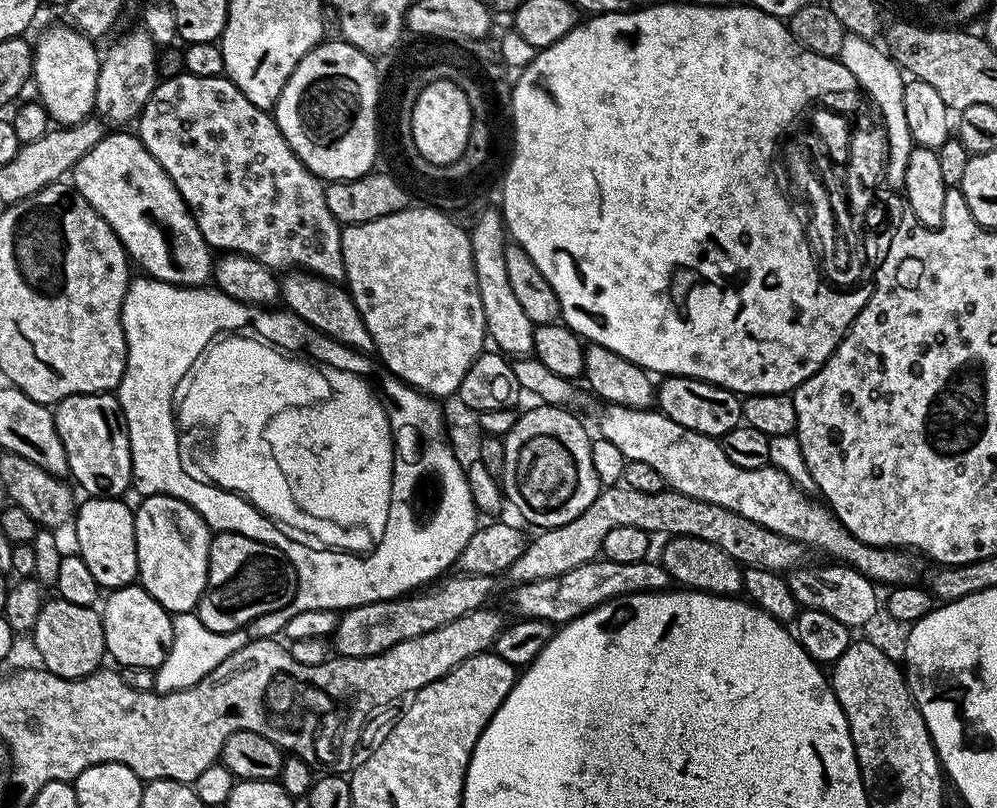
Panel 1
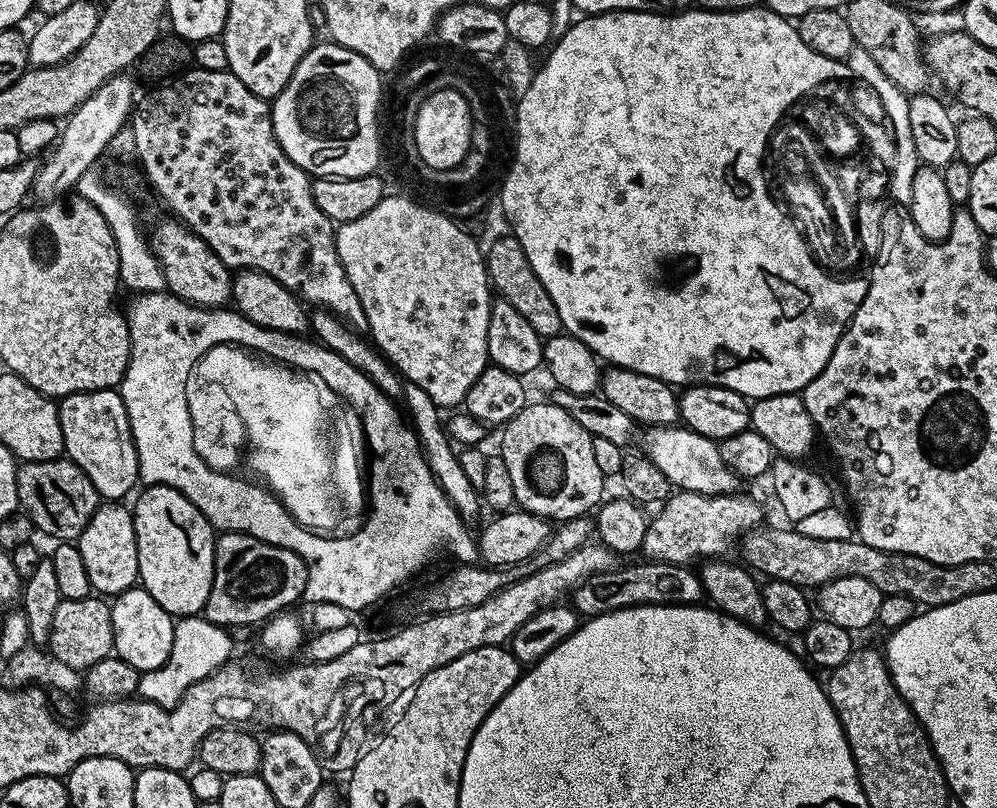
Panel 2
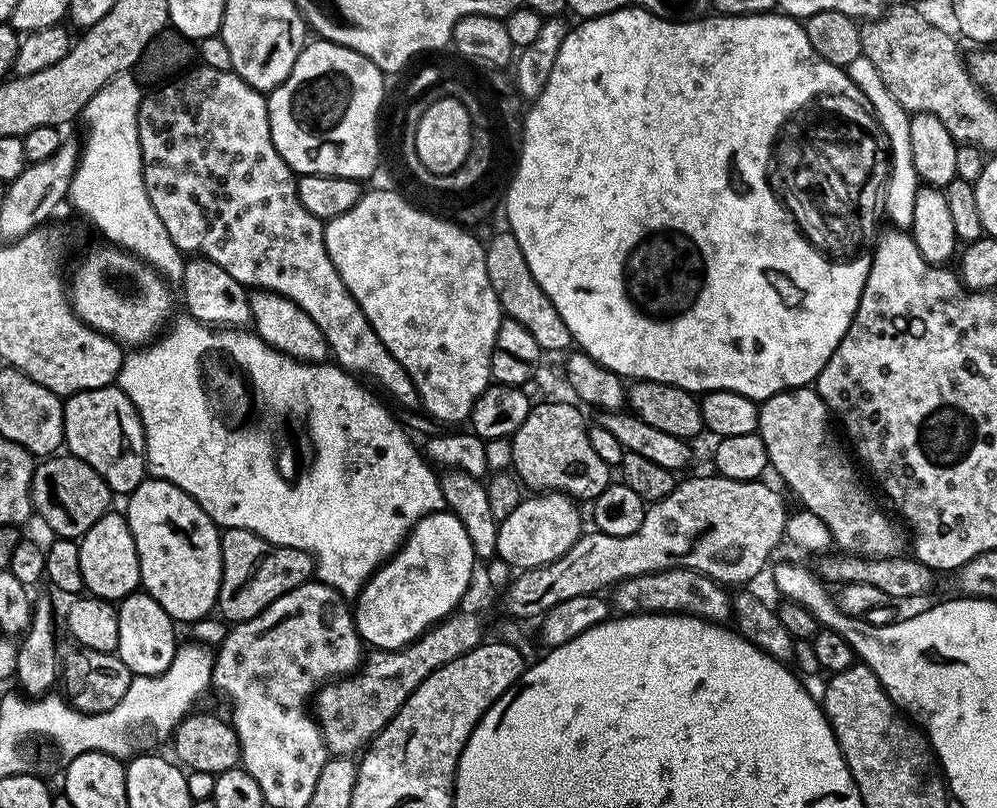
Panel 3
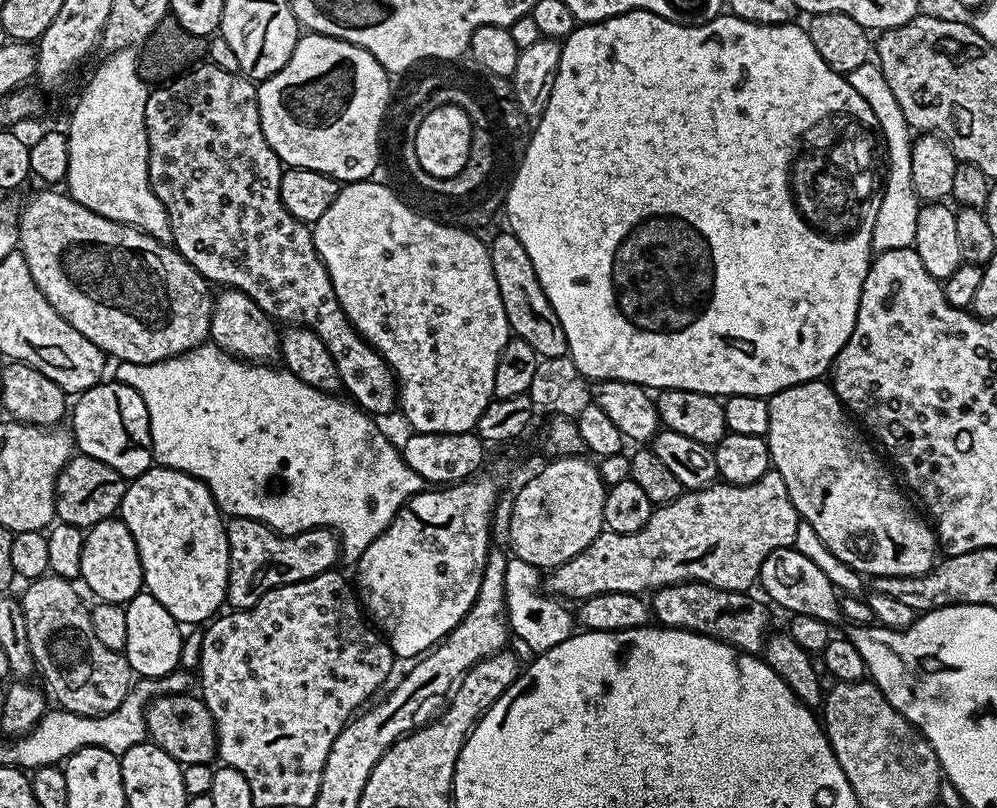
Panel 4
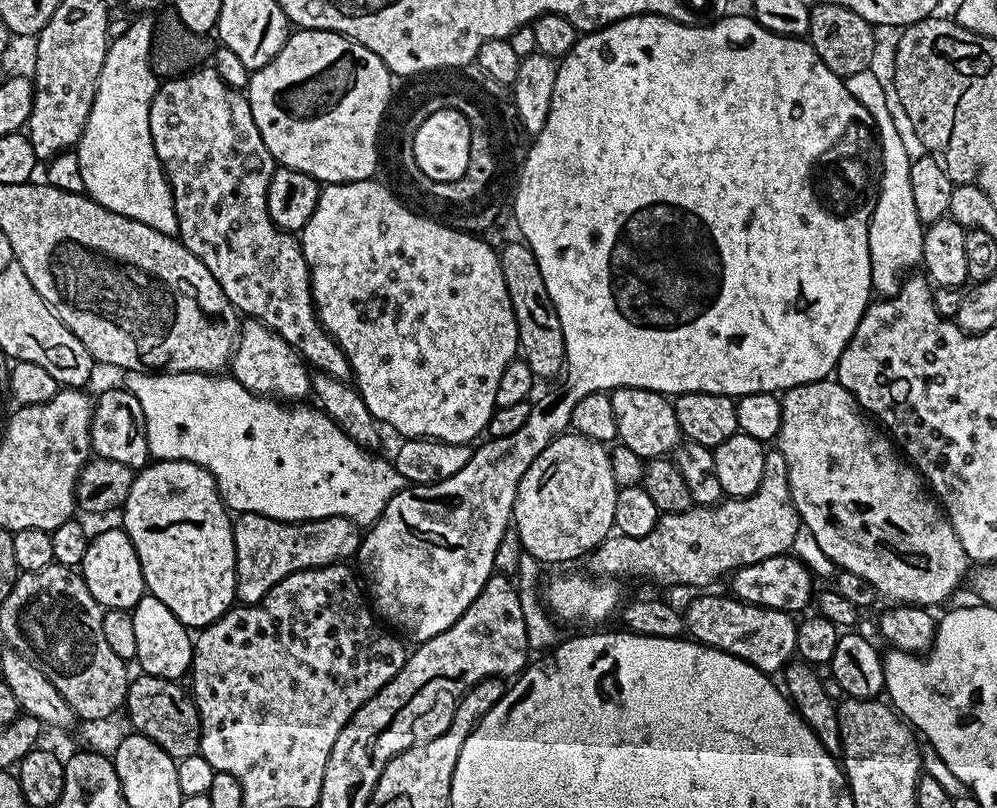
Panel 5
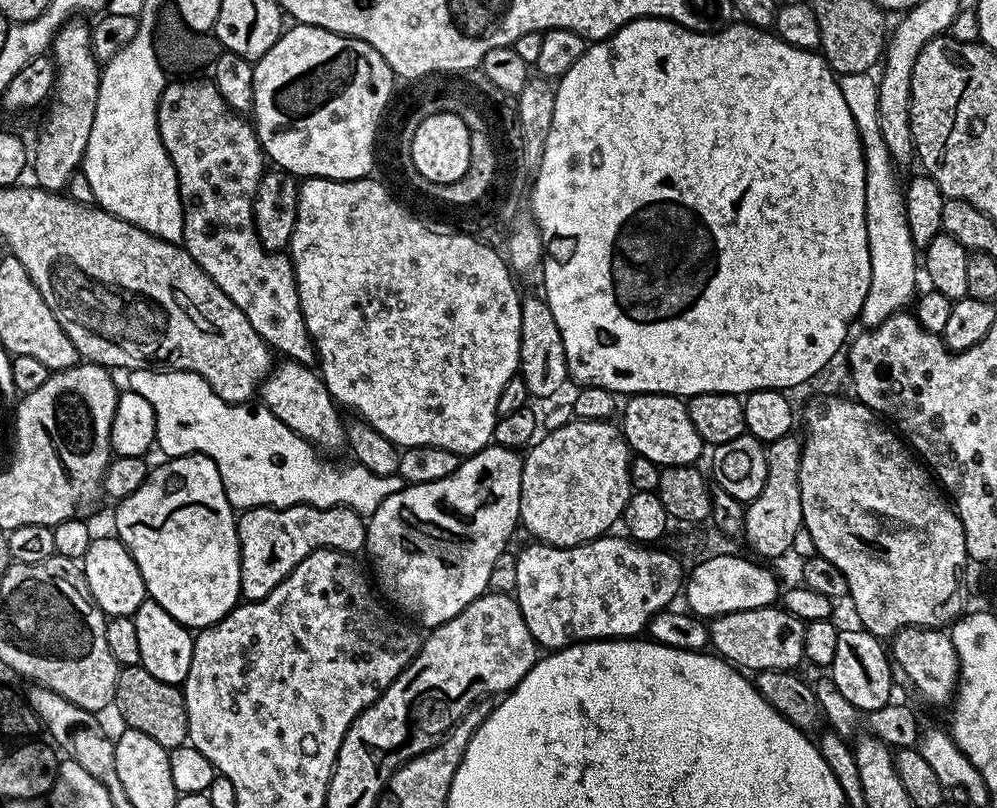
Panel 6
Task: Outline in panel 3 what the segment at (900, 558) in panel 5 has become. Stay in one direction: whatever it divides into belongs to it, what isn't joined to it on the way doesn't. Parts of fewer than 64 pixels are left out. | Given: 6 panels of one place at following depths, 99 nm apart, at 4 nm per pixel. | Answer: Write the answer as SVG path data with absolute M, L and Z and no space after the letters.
M815 387L786 388L763 401L759 409L758 435L766 442L771 471L776 471L804 503L801 504L803 511L818 514L818 518L826 522L833 545L841 553L853 556L901 555L900 536L892 525L893 517L888 517L864 489L853 457L846 451L841 437L832 433L833 421Z

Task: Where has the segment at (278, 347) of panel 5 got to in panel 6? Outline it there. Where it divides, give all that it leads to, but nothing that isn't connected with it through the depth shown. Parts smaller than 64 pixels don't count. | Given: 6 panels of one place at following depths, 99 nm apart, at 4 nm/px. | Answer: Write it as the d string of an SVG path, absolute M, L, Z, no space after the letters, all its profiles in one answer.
M281 359L260 385L258 396L259 399L264 399L261 400L263 407L272 412L274 418L278 418L287 428L294 430L294 434L317 449L328 453L345 447L345 421L340 420L341 409L332 399L330 390L326 390L319 371L313 370L309 365L299 364L297 360Z

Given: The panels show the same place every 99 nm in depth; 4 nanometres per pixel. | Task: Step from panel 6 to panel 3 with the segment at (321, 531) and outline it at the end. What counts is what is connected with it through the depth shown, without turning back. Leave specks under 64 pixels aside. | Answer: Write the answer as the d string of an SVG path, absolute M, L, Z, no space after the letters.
M223 529L220 537L220 557L224 565L220 571L220 599L218 612L228 622L254 618L270 602L282 598L290 590L309 583L314 576L314 561L309 552L293 548L278 548L250 530Z

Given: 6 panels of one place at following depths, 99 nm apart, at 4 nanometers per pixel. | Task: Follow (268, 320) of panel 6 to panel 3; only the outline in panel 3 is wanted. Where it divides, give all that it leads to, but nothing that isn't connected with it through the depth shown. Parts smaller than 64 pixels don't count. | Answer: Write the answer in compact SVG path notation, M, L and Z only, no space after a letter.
M203 66L193 67L149 92L152 93L149 96L147 93L141 99L140 109L138 110L138 142L142 150L142 162L144 163L144 185L146 186L146 194L150 198L150 206L154 206L154 214L158 214L158 218L162 218L162 226L166 226L170 238L174 238L174 246L178 246L178 250L182 253L199 254L203 259L222 266L222 270L226 270L226 274L230 274L230 278L234 278L249 290L277 292L286 298L290 298L290 302L302 306L302 310L306 310L306 314L310 314L310 318L314 318L318 330L322 330L322 334L326 334L331 359L339 367L343 368L345 372L353 373L360 378L369 376L378 387L385 388L392 395L394 403L401 404L401 409L419 409L421 407L420 395L414 386L414 378L410 378L410 374L406 374L406 366L402 366L402 362L398 362L398 358L394 358L394 354L390 354L390 350L386 350L386 342L382 342L382 338L378 338L374 326L370 326L366 314L362 314L362 306L358 306L358 302L352 297L350 290L346 290L346 282L342 282L338 270L334 270L334 262L330 262L330 258L326 254L325 221L319 220L314 214L310 214L310 210L306 210L306 206L302 206L302 202L298 198L296 193L297 173L293 172L292 167L282 158L282 154L278 154L278 150L272 141L268 102L265 93L259 92L257 88L250 87L234 71L214 70Z

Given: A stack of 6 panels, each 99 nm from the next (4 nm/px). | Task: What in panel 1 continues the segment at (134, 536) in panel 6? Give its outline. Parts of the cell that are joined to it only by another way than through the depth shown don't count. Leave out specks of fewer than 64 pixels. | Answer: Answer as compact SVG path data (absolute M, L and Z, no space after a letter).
M146 496L134 508L134 534L138 554L138 584L170 614L191 612L200 602L208 577L208 524L186 502L173 496Z

